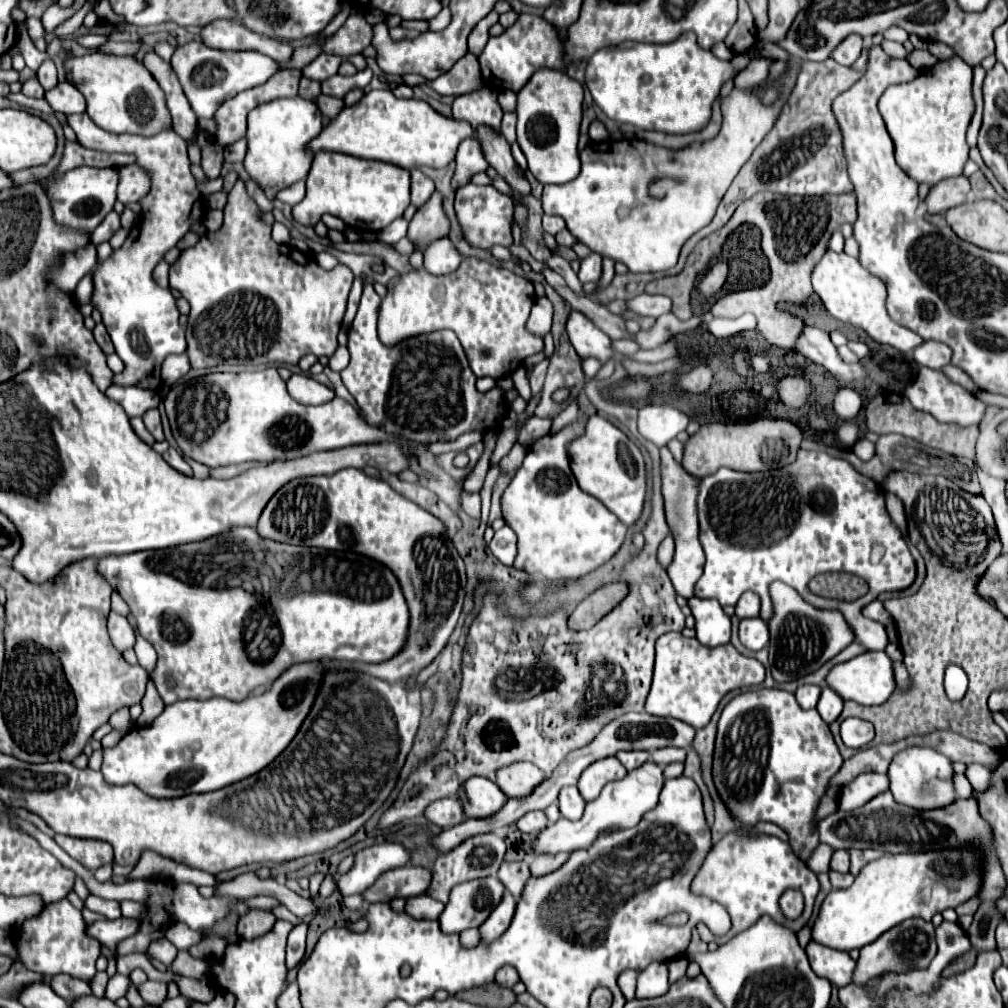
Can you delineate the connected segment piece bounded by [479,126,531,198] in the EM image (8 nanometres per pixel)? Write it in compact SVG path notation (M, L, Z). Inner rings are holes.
M485 126L479 130L479 136L485 146L485 158L489 158L491 166L499 172L501 178L505 178L505 182L511 186L513 192L519 192L519 196L527 198L531 194L531 186L529 186L523 170L513 160L509 142L499 132L493 132Z

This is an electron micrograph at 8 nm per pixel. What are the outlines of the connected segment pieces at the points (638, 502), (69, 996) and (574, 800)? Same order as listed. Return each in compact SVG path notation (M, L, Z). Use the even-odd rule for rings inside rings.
M591 416L581 438L569 444L571 470L579 488L601 500L627 528L631 528L643 514L647 494L647 470L641 450L609 420Z
M59 974L53 978L53 986L51 986L61 998L65 998L67 1002L75 1002L83 996L91 996L91 986L87 982L81 982L79 978L65 978L65 974Z
M567 786L559 792L559 810L567 820L579 820L583 816L585 800L581 798L577 786Z

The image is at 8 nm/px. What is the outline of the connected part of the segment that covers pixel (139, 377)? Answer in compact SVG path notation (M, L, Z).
M87 112L69 114L67 124L75 130L79 144L103 150L103 152L131 152L137 156L137 164L151 168L151 192L141 200L143 216L131 228L125 244L113 252L111 258L99 262L93 272L93 304L103 316L103 324L115 344L117 356L123 360L125 370L113 376L113 384L137 386L157 392L161 388L161 364L169 354L181 354L187 350L185 332L179 326L179 310L169 288L161 288L153 280L155 266L165 254L205 216L205 202L195 188L195 178L189 172L187 142L173 130L173 126L153 134L111 134L95 126Z

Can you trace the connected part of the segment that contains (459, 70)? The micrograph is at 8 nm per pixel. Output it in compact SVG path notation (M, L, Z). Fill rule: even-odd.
M467 52L455 66L445 74L439 76L436 80L429 81L421 76L407 74L403 76L405 84L409 86L430 86L441 96L459 96L459 94L469 94L479 88L483 88L481 72L479 72L479 62L477 56Z

